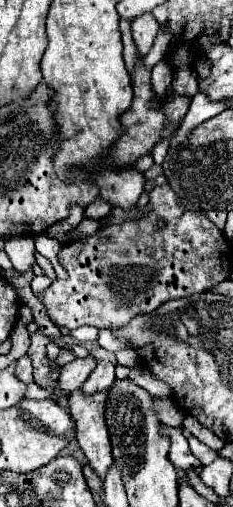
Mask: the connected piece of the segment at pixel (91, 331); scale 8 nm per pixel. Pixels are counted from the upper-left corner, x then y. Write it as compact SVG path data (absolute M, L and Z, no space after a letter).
M82 326L70 332L70 335L75 339L86 342L97 340L98 329L93 326Z

